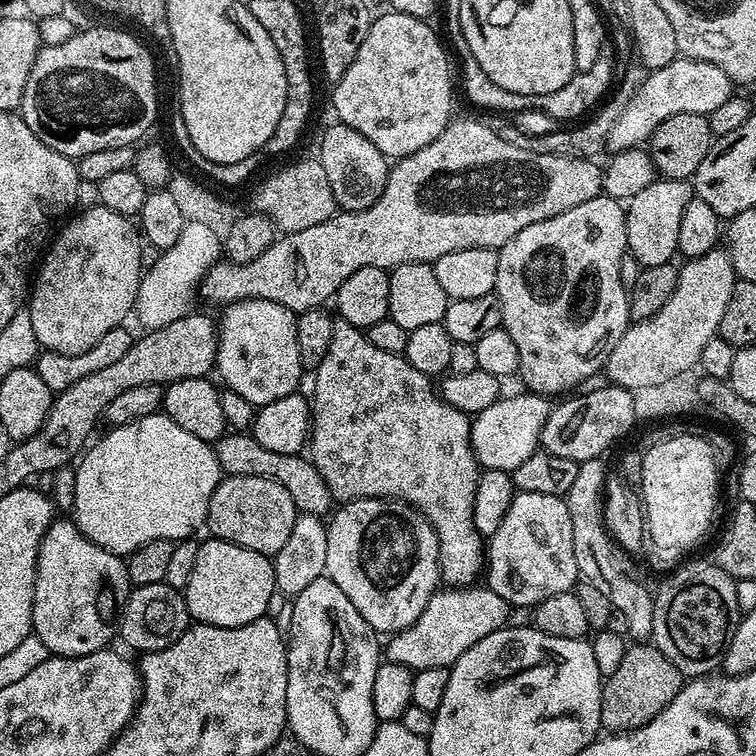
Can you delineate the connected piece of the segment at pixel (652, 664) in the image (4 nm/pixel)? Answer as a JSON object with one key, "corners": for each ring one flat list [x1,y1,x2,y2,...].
{"corners":[[636,642,628,647,622,666,614,670,600,689,600,722,609,733,629,732,654,719,686,683,685,676,651,642]]}

